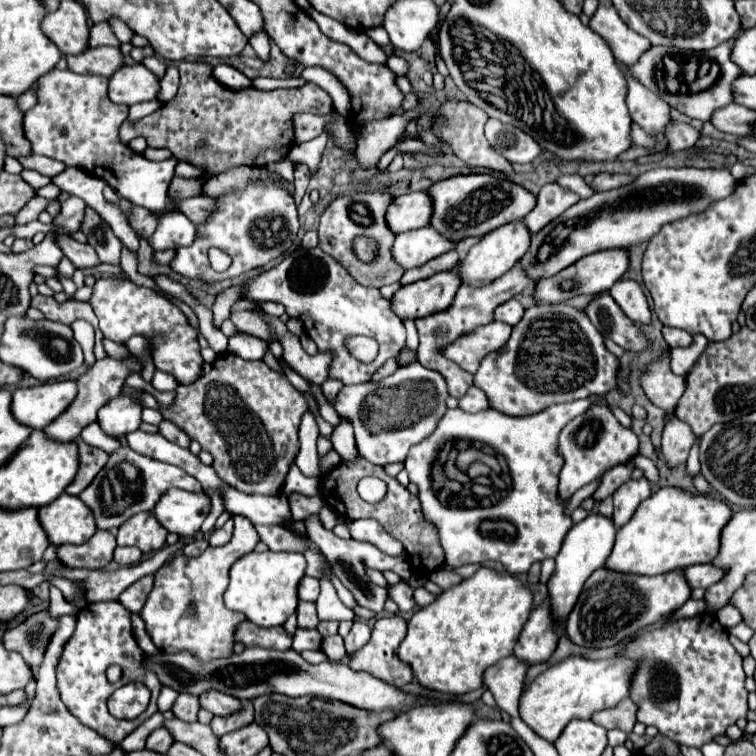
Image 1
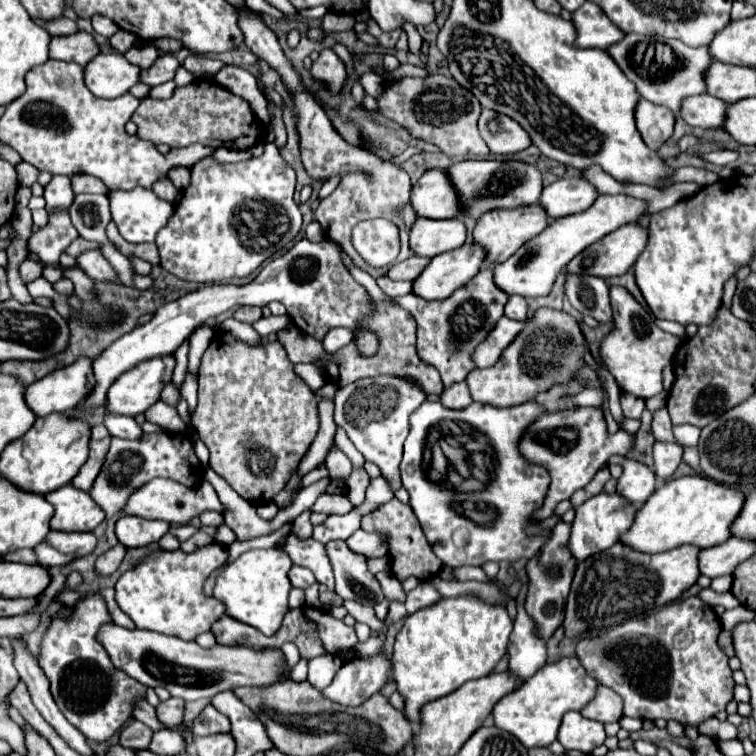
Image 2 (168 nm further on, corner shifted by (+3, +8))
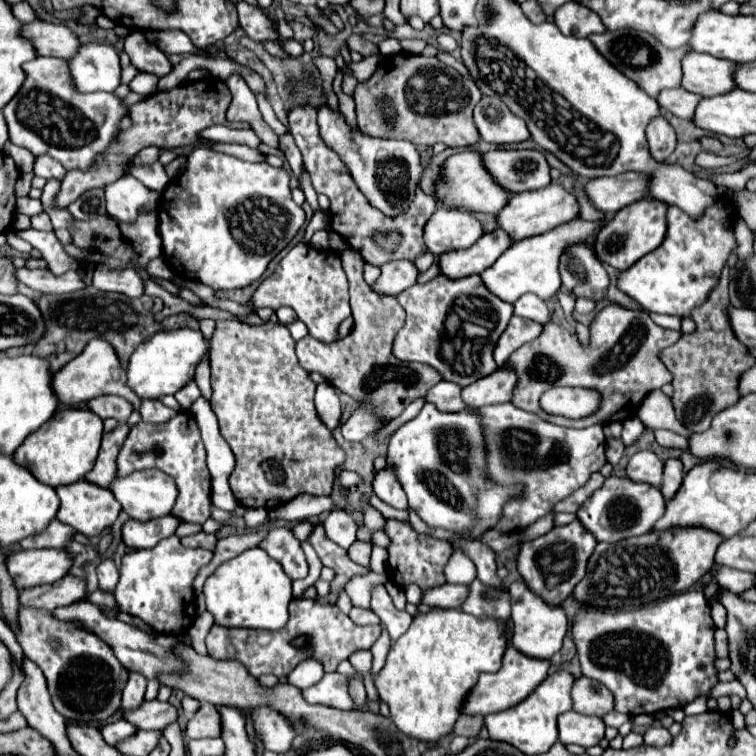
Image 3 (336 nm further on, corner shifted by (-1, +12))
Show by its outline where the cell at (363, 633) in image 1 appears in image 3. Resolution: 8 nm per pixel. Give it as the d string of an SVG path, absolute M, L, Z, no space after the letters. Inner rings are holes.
M292 600L288 624L276 632L248 630L248 628L222 628L212 626L206 636L210 656L220 660L238 660L252 672L252 676L274 674L288 676L304 658L314 658L324 666L324 672L334 672L342 660L348 660L358 650L370 650L380 636L380 626L356 626L334 604L320 604L318 600Z

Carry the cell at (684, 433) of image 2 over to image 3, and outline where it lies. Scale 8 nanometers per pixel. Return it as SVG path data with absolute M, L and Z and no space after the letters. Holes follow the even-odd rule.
M660 390L650 392L650 394L644 398L644 402L640 404L636 416L642 420L644 426L650 426L652 430L656 430L656 428L666 428L666 430L672 430L672 432L676 432L676 434L690 436L692 432L684 430L682 424L676 420L674 408L672 408L670 402L672 402L672 400L670 400L668 396L664 398L664 394L662 394Z

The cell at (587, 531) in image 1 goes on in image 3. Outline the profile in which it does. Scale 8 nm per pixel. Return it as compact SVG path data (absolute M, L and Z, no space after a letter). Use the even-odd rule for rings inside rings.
M610 476L606 478L604 486L596 490L578 510L578 520L584 524L586 530L590 530L598 542L620 542L632 536L642 536L652 532L656 520L664 514L666 502L660 492L660 488L634 482L630 478L618 478Z

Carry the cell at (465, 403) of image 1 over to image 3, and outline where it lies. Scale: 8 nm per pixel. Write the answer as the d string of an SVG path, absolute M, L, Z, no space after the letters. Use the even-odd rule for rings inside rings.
M440 380L436 386L432 386L426 394L426 402L432 402L438 410L442 412L462 412L466 408L466 404L462 402L460 396L460 386L452 384L452 382L444 382Z

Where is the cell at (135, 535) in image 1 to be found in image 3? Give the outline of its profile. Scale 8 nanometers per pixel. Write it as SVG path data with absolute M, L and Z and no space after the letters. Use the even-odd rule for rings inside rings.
M160 516L156 520L148 520L148 522L140 522L140 520L128 520L122 526L122 542L128 548L154 548L154 544L158 544L160 540L172 536L178 528L180 520L176 520L174 516Z

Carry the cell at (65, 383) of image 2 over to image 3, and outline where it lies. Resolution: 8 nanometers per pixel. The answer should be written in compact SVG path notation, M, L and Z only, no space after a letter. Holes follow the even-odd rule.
M92 338L80 356L70 360L62 370L58 370L54 374L52 386L54 386L54 392L56 392L58 400L64 406L78 406L78 404L82 404L90 398L96 398L96 396L116 394L116 396L122 396L122 398L130 400L135 410L140 407L141 399L128 388L126 372L120 366L116 350L112 348L112 344L104 342L104 338Z

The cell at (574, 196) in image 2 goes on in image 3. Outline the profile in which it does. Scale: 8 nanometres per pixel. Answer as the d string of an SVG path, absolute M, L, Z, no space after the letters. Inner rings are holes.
M628 172L614 178L588 180L584 188L594 206L612 216L620 208L644 198L644 192L648 192L648 178L642 172Z

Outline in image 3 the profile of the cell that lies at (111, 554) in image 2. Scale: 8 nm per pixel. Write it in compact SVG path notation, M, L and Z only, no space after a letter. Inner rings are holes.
M106 558L98 564L98 590L102 590L104 594L114 594L118 578L120 578L120 574L110 558Z

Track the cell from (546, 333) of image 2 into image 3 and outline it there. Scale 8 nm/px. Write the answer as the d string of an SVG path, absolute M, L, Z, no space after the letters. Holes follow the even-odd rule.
M500 368L494 374L476 380L476 384L466 386L462 390L462 400L468 408L510 402L514 386L516 386L516 374L512 370Z

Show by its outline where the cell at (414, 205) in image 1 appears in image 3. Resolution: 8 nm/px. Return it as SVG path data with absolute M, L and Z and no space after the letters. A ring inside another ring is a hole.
M464 150L454 156L450 156L444 164L444 170L440 174L440 180L436 184L438 188L438 200L448 208L466 208L472 212L500 212L504 204L508 204L510 192L504 192L492 176L488 176L488 170L482 162L482 152L476 150Z

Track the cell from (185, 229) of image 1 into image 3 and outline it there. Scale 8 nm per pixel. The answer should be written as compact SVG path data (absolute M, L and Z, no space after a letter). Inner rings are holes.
M130 174L120 176L112 184L106 184L104 194L108 214L118 218L120 222L134 222L138 216L138 208L154 210L160 198L160 192L148 190Z

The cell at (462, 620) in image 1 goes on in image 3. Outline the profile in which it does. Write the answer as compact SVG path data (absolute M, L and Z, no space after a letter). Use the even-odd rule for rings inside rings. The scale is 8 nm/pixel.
M448 608L448 610L432 610L426 614L418 614L408 628L408 632L398 638L386 658L384 668L374 680L374 686L378 690L378 696L382 702L390 708L390 718L410 738L416 738L420 742L436 744L442 736L448 736L454 728L454 722L462 714L462 704L468 696L468 692L478 682L480 674L484 672L498 672L502 664L502 656L506 650L506 640L502 636L500 628L502 624L488 618L476 618L470 614L464 614L462 610Z

